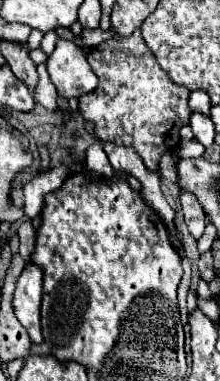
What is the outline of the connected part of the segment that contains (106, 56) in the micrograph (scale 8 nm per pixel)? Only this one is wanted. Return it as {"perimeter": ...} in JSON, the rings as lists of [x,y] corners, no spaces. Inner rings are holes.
{"perimeter":[[[140,30],[126,38],[118,34],[112,36],[100,46],[90,48],[86,58],[100,84],[90,94],[80,96],[80,114],[84,120],[94,122],[100,140],[134,148],[144,158],[146,168],[158,172],[158,162],[170,140],[180,140],[180,129],[190,124],[190,90],[176,86],[168,76],[164,76],[166,72],[158,66],[152,50],[144,44]],[[120,60],[126,60],[126,64],[120,66]]]}

